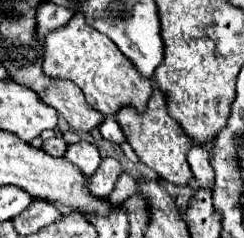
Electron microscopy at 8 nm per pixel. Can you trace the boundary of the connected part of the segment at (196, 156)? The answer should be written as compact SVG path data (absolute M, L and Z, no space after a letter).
M193 144L193 148L187 154L187 160L189 160L189 166L191 166L197 186L211 190L213 188L213 168L209 162L209 152L201 150L201 146Z

